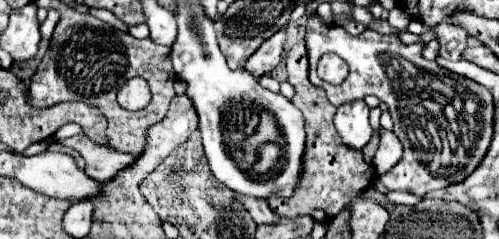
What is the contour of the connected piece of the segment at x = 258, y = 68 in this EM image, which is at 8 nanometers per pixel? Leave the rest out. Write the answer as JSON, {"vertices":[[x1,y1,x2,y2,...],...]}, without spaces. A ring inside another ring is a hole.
{"vertices":[[280,30,274,36,270,36,266,42,262,42,262,46,254,52,254,56,250,56,250,60,246,60,244,70,248,70,254,78,260,78,264,74,270,74,284,52,284,40,286,40,286,32]]}

